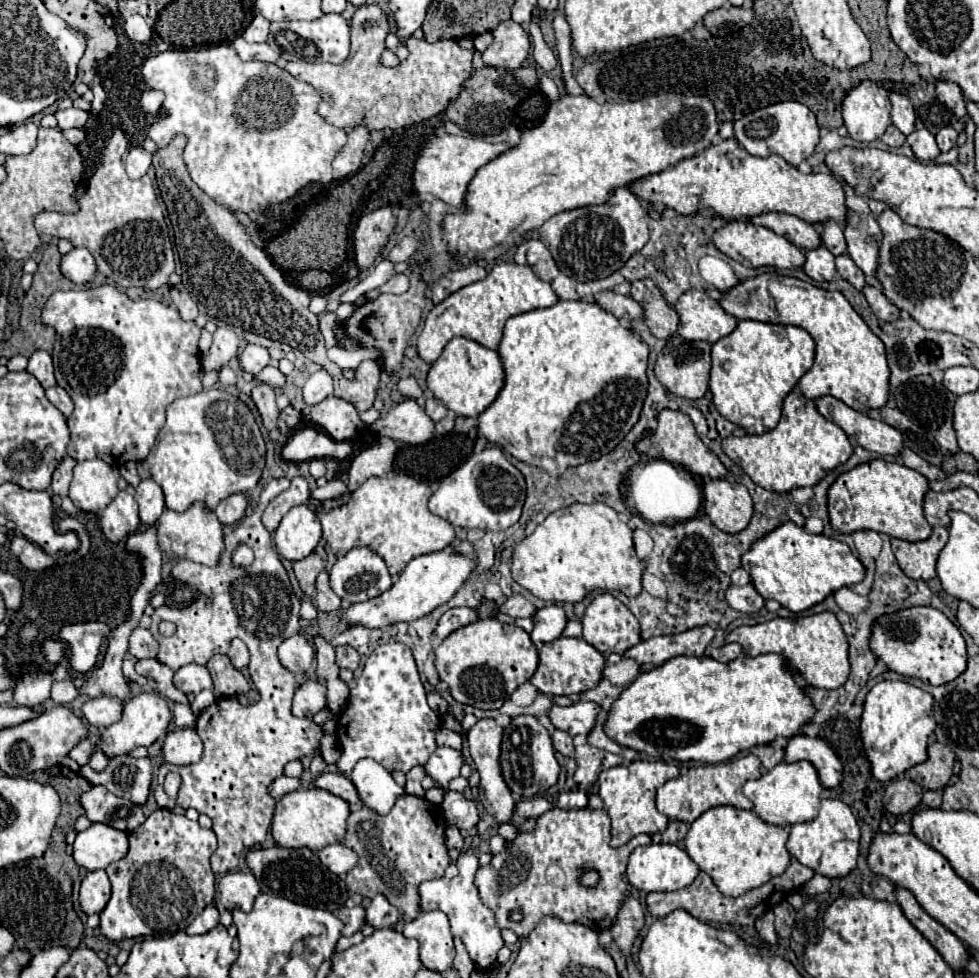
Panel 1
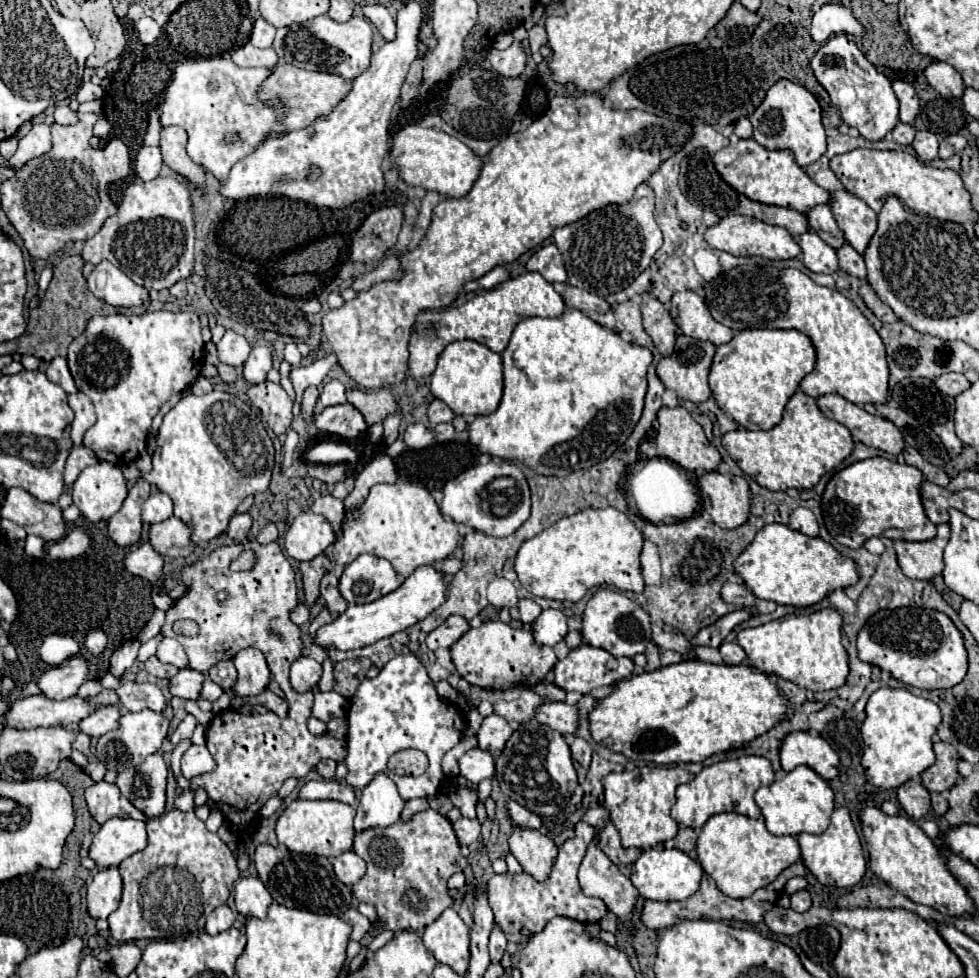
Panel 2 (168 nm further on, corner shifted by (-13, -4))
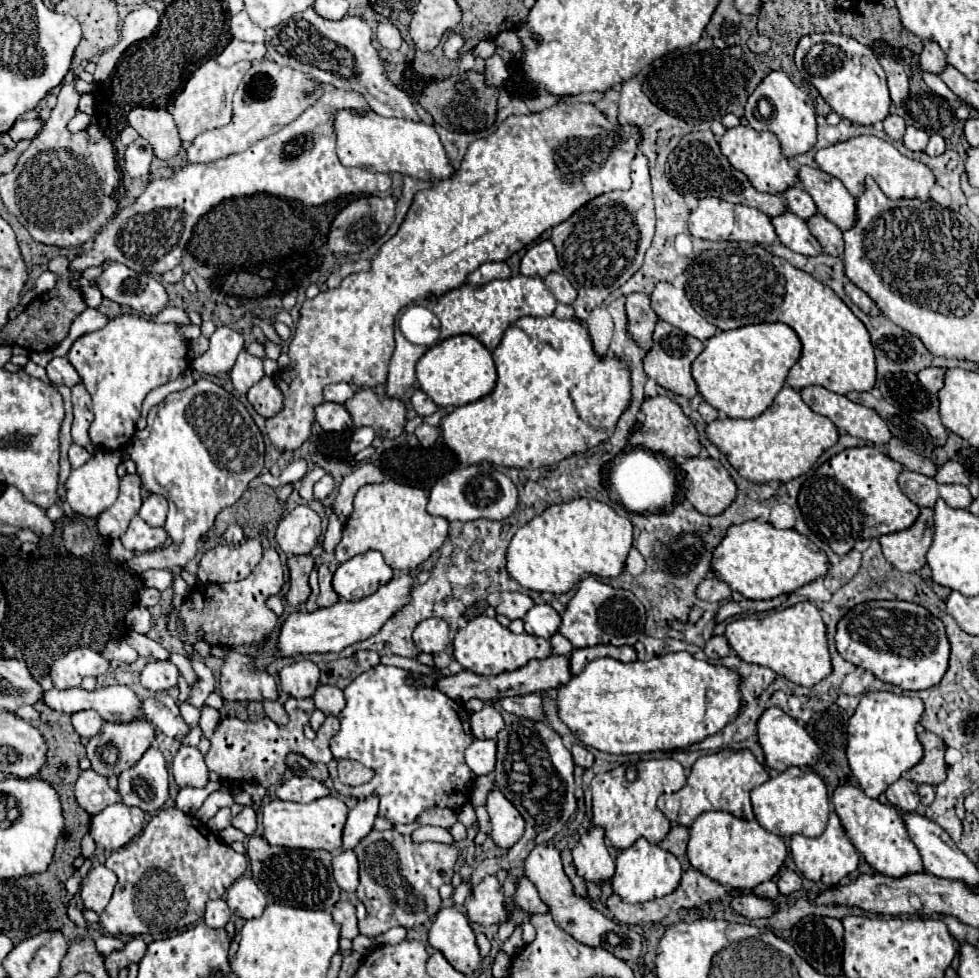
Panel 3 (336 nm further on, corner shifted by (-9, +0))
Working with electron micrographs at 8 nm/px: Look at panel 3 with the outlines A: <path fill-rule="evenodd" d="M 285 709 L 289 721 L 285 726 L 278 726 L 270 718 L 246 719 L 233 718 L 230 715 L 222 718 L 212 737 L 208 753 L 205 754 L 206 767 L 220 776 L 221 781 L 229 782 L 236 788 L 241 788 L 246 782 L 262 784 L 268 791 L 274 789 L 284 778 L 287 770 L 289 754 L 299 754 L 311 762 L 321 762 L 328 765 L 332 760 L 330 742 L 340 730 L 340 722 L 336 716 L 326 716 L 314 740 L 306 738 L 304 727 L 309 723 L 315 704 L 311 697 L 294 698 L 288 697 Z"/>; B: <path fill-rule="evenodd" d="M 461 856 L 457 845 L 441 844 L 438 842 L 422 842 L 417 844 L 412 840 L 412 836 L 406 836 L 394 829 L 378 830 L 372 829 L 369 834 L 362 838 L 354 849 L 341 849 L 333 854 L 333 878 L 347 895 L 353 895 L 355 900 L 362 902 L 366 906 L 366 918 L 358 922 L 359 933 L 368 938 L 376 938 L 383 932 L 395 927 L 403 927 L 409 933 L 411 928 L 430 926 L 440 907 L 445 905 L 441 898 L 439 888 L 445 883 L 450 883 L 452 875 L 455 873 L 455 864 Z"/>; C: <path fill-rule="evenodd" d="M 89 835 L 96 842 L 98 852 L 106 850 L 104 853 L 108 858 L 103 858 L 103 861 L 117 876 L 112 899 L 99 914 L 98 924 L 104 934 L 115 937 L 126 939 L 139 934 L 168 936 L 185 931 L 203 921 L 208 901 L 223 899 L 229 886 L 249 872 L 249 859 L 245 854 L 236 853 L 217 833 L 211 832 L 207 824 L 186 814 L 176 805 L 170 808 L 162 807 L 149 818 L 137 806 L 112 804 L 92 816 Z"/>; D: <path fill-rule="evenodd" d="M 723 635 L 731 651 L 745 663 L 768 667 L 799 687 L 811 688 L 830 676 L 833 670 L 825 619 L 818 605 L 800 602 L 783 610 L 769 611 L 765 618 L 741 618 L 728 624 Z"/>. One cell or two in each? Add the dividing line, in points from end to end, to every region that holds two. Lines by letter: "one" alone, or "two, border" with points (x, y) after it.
A: one
B: two, border (353, 849), (358, 863), (358, 883), (353, 894)
C: two, border (148, 817), (139, 832), (127, 844), (106, 854)
D: one

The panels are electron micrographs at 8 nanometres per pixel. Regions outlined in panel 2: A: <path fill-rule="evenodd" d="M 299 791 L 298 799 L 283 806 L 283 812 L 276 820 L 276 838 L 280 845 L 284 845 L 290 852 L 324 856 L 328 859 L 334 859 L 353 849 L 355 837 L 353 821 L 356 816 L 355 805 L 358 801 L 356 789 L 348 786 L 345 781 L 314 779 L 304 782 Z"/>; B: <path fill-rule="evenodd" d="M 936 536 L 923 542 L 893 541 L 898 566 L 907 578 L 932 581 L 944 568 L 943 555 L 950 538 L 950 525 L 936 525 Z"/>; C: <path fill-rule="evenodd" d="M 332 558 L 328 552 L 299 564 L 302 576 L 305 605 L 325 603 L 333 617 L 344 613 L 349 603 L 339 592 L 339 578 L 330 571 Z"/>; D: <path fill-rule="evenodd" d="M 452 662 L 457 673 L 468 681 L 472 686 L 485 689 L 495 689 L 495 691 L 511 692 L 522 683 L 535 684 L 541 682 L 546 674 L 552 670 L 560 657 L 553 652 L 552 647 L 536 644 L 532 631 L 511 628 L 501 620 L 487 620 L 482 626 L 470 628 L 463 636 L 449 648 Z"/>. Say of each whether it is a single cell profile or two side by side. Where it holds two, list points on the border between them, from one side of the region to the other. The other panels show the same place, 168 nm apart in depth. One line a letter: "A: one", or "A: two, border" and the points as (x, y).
A: two, border (298, 799), (335, 799), (354, 807)
B: one
C: two, border (329, 571), (319, 582), (320, 599)
D: one

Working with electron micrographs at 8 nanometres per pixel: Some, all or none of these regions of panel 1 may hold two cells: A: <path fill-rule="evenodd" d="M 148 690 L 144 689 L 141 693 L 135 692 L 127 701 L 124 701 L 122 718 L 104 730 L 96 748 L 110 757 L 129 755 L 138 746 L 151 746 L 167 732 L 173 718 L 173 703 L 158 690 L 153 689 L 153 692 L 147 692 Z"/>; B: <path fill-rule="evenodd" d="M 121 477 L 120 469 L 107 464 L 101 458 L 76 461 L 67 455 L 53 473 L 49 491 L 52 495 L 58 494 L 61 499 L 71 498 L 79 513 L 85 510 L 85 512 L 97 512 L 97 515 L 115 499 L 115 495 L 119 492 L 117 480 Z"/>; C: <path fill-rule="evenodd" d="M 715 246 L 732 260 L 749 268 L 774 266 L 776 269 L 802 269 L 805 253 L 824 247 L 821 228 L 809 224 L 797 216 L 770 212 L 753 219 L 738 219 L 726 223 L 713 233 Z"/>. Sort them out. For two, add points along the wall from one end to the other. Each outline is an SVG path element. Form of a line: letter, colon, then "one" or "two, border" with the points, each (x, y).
A: one
B: two, border (76, 461), (72, 467), (72, 475), (67, 492), (68, 496)
C: two, border (749, 220), (755, 224), (764, 225), (786, 237), (804, 253)

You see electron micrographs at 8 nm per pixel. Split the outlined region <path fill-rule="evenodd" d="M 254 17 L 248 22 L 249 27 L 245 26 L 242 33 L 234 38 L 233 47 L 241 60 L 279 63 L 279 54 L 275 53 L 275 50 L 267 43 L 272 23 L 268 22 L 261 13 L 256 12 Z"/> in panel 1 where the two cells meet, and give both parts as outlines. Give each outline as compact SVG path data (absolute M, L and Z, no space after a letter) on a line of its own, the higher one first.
M256 12L252 21L248 22L249 27L245 26L241 35L247 42L267 43L267 37L270 32L271 22L263 17L261 13Z
M237 35L232 41L233 47L241 58L244 61L258 60L268 63L279 63L280 57L278 53L275 53L275 50L269 46L269 43L252 43L247 42L243 36Z

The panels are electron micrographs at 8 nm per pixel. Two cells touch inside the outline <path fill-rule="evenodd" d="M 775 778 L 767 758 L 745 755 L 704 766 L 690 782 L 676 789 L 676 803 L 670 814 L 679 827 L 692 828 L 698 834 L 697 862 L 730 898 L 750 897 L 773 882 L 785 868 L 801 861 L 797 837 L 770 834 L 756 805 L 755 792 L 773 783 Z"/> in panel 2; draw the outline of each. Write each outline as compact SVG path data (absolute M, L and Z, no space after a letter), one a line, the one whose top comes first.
M745 755L733 760L720 760L704 766L690 782L681 784L676 789L676 803L670 810L671 816L679 827L689 827L697 834L704 824L718 813L743 814L748 818L760 818L761 810L756 805L755 792L764 785L770 785L775 780L771 762L767 758L755 755Z
M718 813L704 824L695 847L697 862L730 898L747 898L773 882L790 865L801 861L800 845L795 836L774 836L768 832L763 817L748 818L743 814Z

